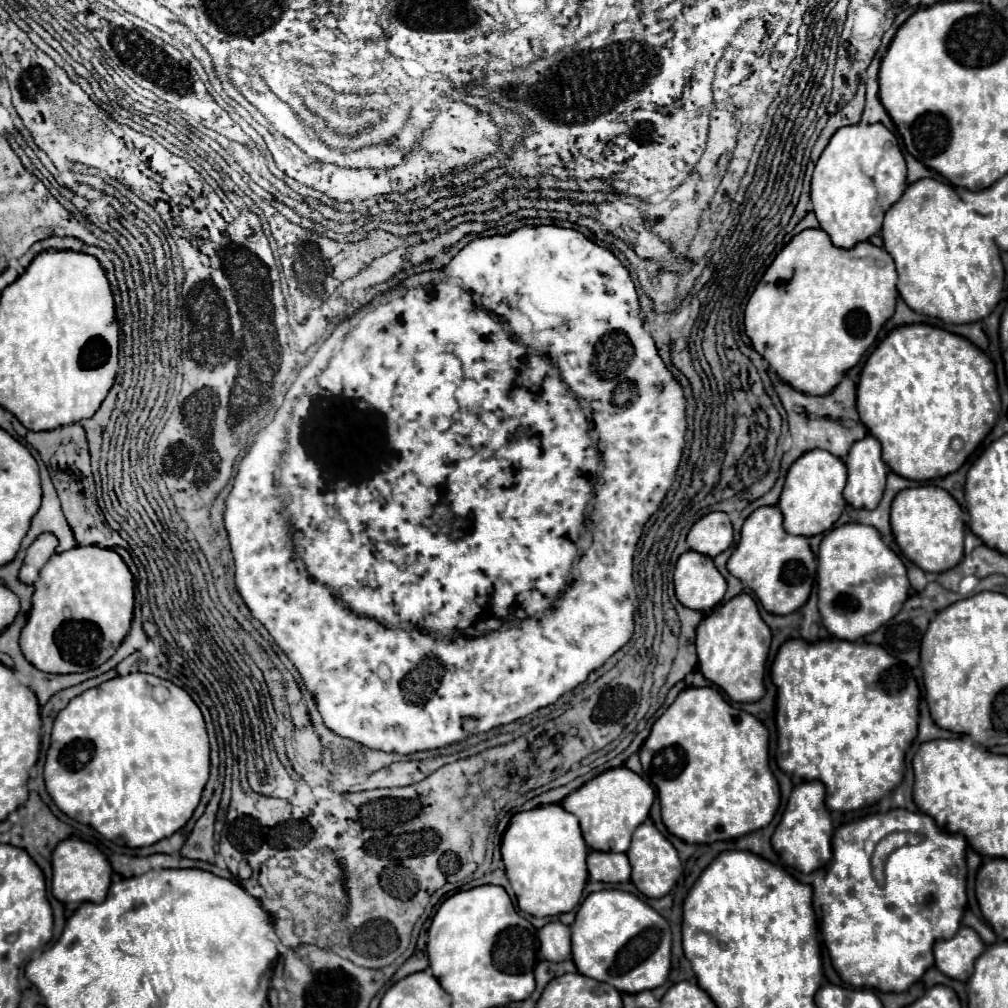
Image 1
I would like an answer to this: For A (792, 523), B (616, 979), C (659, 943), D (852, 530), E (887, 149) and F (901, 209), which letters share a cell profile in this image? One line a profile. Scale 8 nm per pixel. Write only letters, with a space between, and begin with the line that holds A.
A
B C
D
E
F

